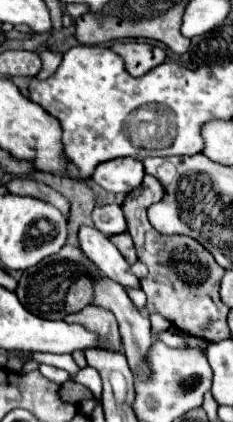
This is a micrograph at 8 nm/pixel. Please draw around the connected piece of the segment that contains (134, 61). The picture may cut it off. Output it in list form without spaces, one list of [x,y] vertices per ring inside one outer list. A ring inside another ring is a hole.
[[[116,42],[112,50],[124,58],[126,68],[132,76],[144,76],[146,72],[162,64],[166,58],[162,48],[152,44],[140,44],[140,42],[128,42],[128,44]]]

